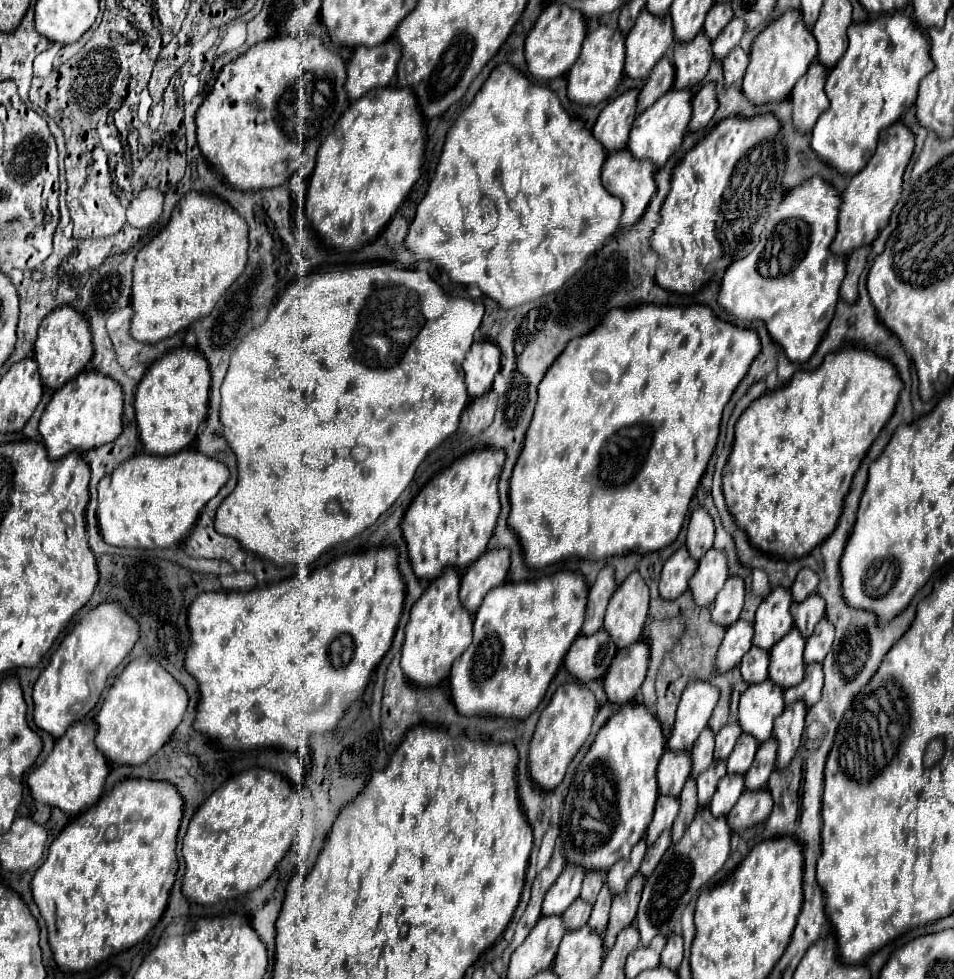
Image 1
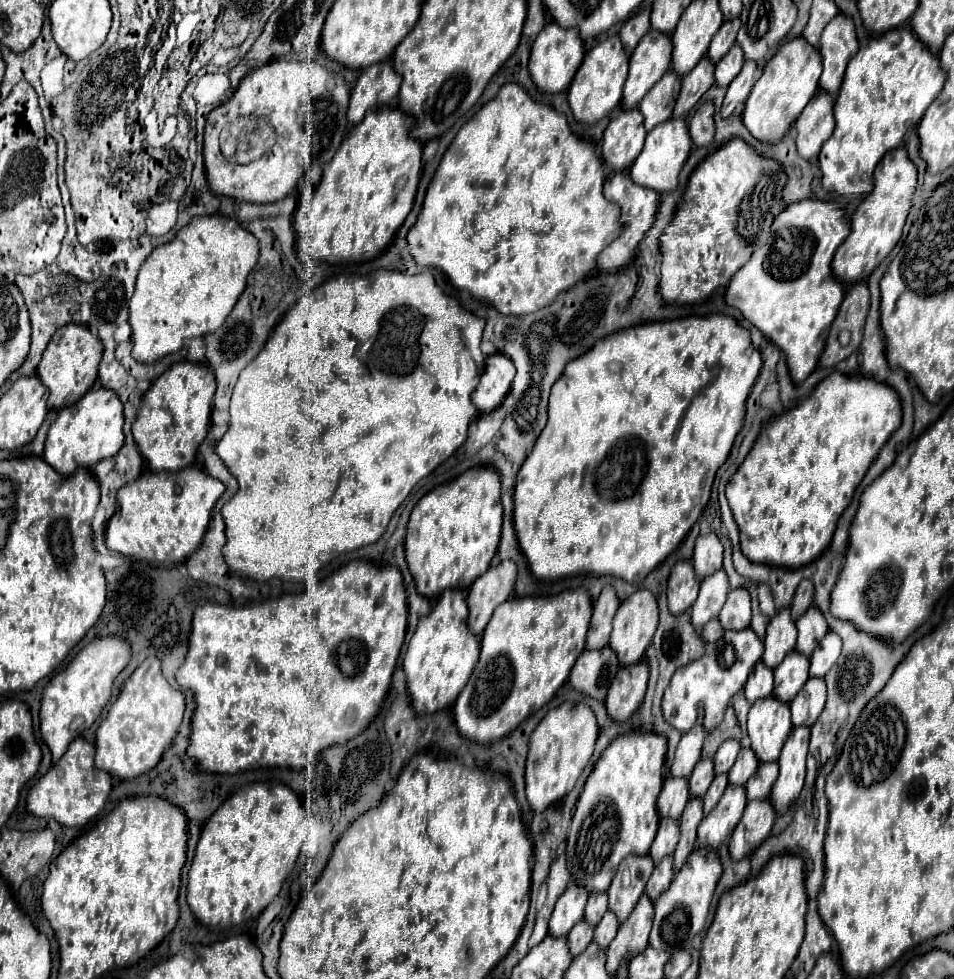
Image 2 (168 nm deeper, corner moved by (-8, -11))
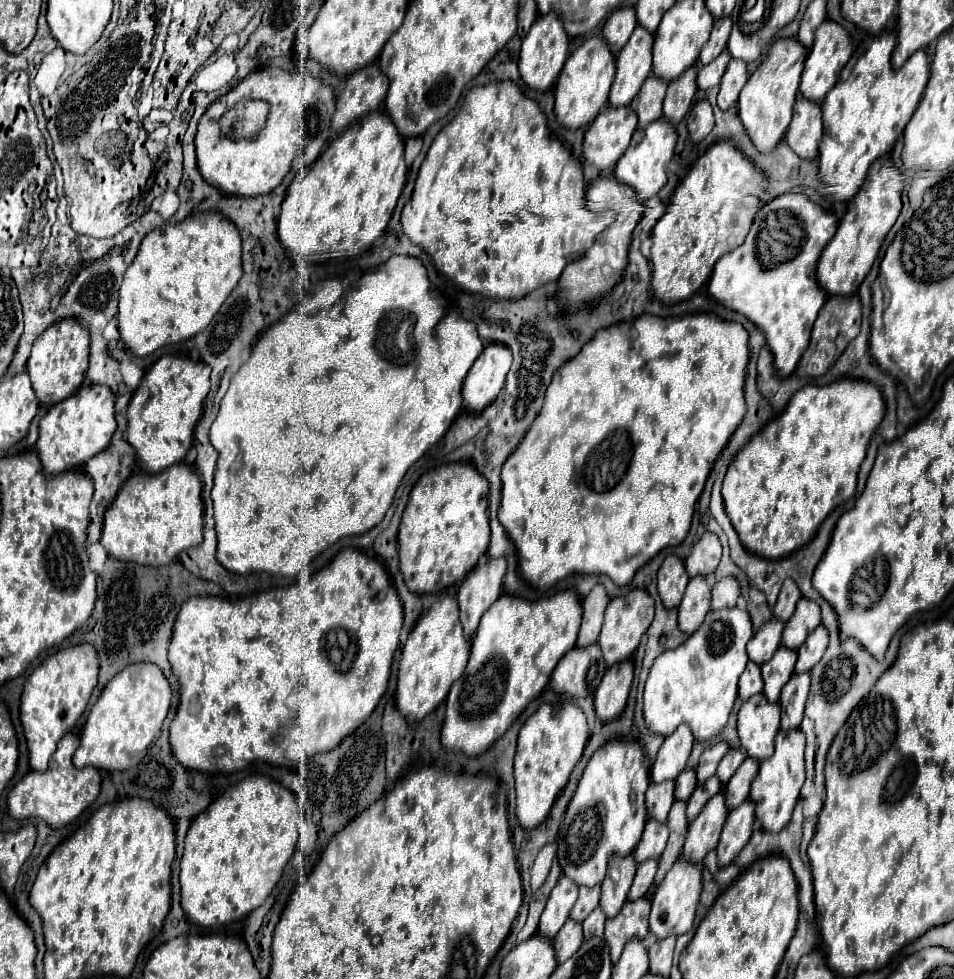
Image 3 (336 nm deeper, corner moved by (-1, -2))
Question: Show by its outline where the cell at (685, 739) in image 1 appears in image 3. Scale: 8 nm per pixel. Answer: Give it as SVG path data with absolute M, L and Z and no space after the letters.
M678 726L674 734L664 738L664 744L660 746L658 756L650 770L652 782L658 784L664 780L674 780L686 768L692 742L694 742L694 736L688 726Z

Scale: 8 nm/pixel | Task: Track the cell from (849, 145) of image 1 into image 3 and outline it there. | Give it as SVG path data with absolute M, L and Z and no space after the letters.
M892 32L864 42L848 60L846 68L842 68L838 82L822 102L824 136L820 142L818 174L820 182L838 194L838 200L852 200L864 184L870 164L894 148L928 84L928 54L918 50L900 70L894 70L890 64L894 46L896 34Z

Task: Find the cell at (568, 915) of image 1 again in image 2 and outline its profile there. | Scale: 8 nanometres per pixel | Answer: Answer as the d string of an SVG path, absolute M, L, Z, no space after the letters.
M581 919L567 935L567 941L569 941L569 949L571 949L571 955L579 955L581 951L585 951L585 947L593 941L593 931L595 927L589 925L585 919Z

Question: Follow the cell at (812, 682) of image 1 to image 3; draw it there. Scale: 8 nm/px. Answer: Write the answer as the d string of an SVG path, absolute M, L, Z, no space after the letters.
M806 672L792 674L788 684L784 684L780 696L780 708L784 706L784 714L780 722L782 730L794 730L800 726L804 716L804 704L808 698L808 688L810 688L810 676Z

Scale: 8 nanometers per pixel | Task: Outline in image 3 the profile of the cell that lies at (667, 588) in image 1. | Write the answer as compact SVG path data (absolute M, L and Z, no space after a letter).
M674 554L666 556L658 570L658 592L666 608L676 608L680 604L688 580L690 576L684 570L684 562Z

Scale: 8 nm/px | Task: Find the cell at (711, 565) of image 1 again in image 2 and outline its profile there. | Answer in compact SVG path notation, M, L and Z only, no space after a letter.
M723 569L701 581L701 591L691 607L691 623L695 629L703 629L707 621L719 615L729 593L729 579Z

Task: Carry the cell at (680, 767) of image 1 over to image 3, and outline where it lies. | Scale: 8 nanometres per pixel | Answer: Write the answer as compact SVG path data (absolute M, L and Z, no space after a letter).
M652 782L648 786L648 790L646 790L648 818L664 822L672 804L674 804L674 782L662 782L662 784Z

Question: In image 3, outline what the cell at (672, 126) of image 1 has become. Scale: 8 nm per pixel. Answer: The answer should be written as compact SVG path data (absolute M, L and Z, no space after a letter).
M660 118L654 124L648 124L646 128L636 130L634 136L632 136L630 148L616 162L614 178L620 184L630 186L636 192L638 200L648 200L650 196L656 196L666 186L666 180L668 180L666 166L672 160L674 146L676 146L676 138L678 138L676 136L676 130L674 130L674 126L666 118Z

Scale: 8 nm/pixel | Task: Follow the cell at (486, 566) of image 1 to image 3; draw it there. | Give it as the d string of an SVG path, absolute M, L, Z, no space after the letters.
M504 558L486 560L478 564L462 582L458 590L458 608L466 640L472 638L482 614L500 596L504 572L506 572Z

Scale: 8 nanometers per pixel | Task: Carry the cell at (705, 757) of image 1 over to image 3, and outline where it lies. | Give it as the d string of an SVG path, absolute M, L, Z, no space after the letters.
M686 768L686 770L676 778L674 798L676 798L676 800L688 800L690 794L694 792L694 788L696 788L696 772Z

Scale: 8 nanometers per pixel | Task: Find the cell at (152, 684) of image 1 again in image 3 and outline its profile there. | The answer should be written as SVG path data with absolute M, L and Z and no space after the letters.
M140 662L126 666L106 684L100 698L92 706L82 728L80 746L72 758L74 764L78 768L94 766L108 772L128 770L130 766L136 766L146 756L152 742L160 736L162 722L168 714L170 698L170 684L156 664Z

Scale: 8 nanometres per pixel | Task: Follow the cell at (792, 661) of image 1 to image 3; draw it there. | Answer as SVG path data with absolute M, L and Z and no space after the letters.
M784 646L778 648L774 658L766 664L762 664L762 680L764 680L764 694L770 702L778 702L782 686L790 680L794 674L796 664L796 652L788 650Z

